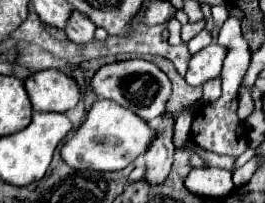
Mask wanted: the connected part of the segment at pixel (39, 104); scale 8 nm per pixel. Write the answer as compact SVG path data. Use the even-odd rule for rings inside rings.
M57 69L33 73L25 79L33 111L57 111L65 113L81 101L81 91L71 75Z

